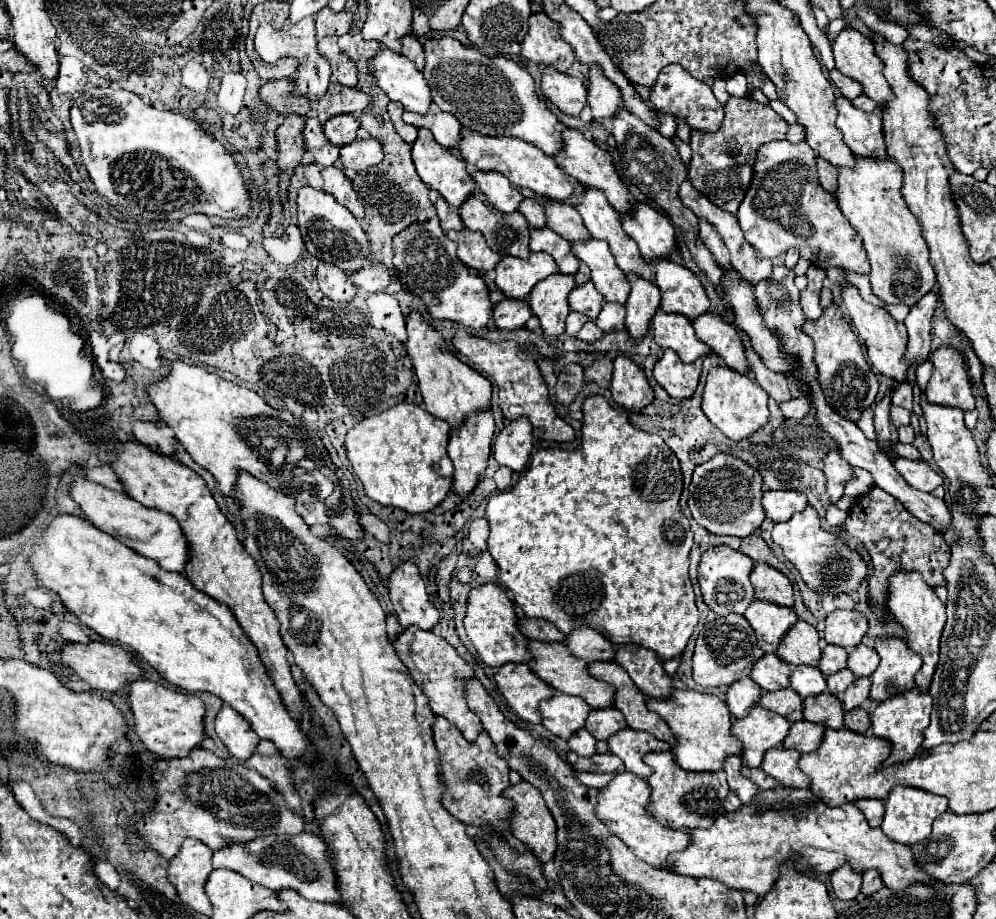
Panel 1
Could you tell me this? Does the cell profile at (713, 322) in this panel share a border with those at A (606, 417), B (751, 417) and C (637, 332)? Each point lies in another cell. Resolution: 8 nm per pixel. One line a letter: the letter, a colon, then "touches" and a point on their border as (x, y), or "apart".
A: apart
B: touches (734, 369)
C: apart

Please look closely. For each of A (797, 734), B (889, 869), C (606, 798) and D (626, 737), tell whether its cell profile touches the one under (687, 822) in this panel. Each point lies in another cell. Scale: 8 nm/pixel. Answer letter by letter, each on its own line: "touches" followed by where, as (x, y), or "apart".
A: apart
B: touches (708, 827)
C: touches (656, 817)
D: touches (647, 762)

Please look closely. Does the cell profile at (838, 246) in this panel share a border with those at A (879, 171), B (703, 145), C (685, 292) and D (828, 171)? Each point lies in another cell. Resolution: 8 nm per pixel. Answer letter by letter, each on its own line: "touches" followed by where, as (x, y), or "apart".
A: touches (855, 231)
B: touches (752, 169)
C: apart
D: touches (819, 180)

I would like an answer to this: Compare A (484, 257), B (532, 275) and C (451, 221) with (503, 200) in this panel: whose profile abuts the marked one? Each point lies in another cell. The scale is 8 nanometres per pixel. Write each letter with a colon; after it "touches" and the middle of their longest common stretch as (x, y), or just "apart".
A: apart
B: apart
C: apart

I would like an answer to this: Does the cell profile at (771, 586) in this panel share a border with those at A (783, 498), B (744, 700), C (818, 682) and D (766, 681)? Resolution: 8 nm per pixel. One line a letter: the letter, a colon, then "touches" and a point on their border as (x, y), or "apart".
A: apart
B: apart
C: apart
D: apart

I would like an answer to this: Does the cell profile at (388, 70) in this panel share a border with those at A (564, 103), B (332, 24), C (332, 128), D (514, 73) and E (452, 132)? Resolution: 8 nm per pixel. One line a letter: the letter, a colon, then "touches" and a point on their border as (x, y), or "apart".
A: apart
B: apart
C: apart
D: touches (428, 86)
E: touches (419, 113)

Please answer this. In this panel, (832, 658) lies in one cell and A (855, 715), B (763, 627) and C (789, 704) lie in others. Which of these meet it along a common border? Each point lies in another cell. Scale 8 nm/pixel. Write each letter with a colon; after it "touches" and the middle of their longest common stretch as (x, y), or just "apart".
A: apart
B: apart
C: apart

